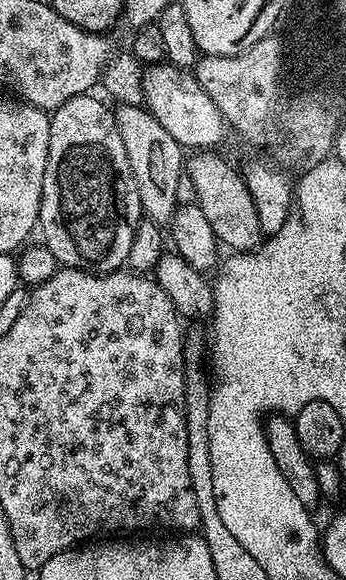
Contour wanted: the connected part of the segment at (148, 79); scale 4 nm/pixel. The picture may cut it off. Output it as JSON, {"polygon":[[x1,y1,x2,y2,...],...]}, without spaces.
{"polygon":[[165,61,151,64,144,72,144,102,147,111,178,141,185,149,216,149,224,139,226,124,214,101,210,101,210,93,198,85,195,74,191,70,172,66]]}

